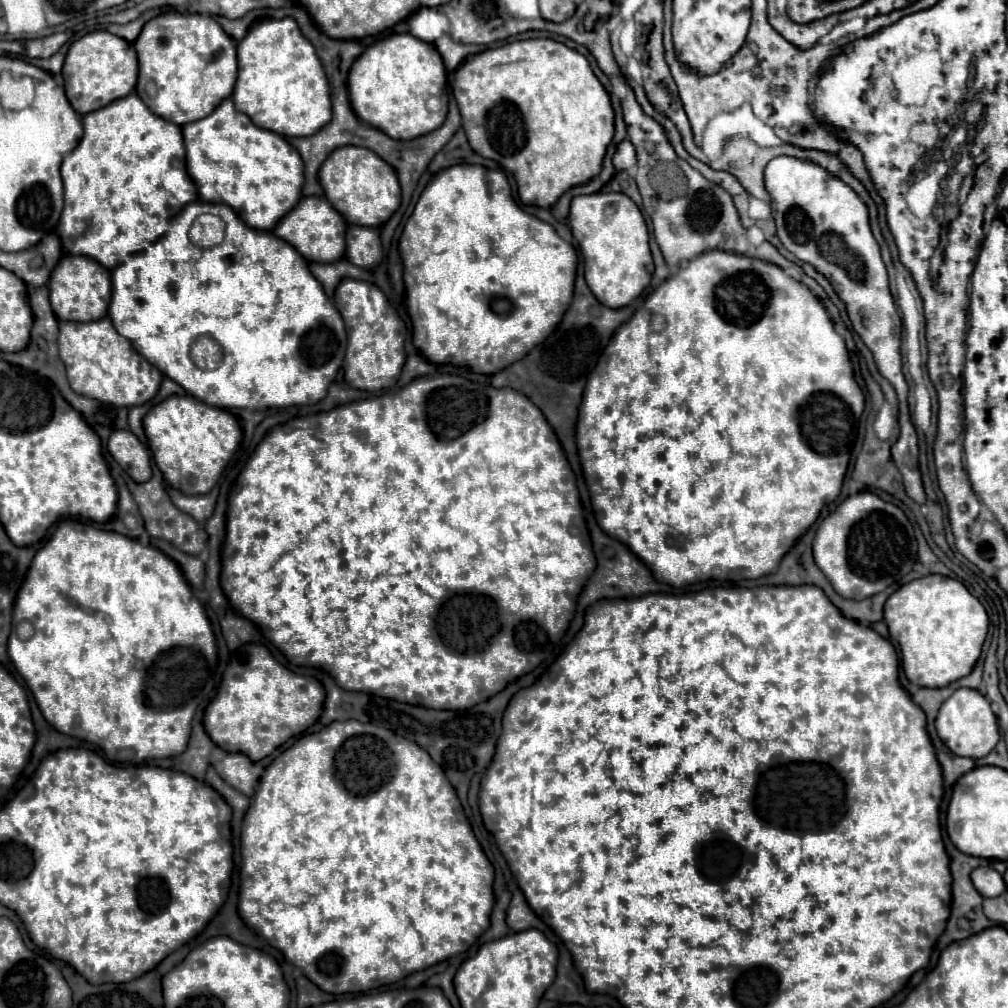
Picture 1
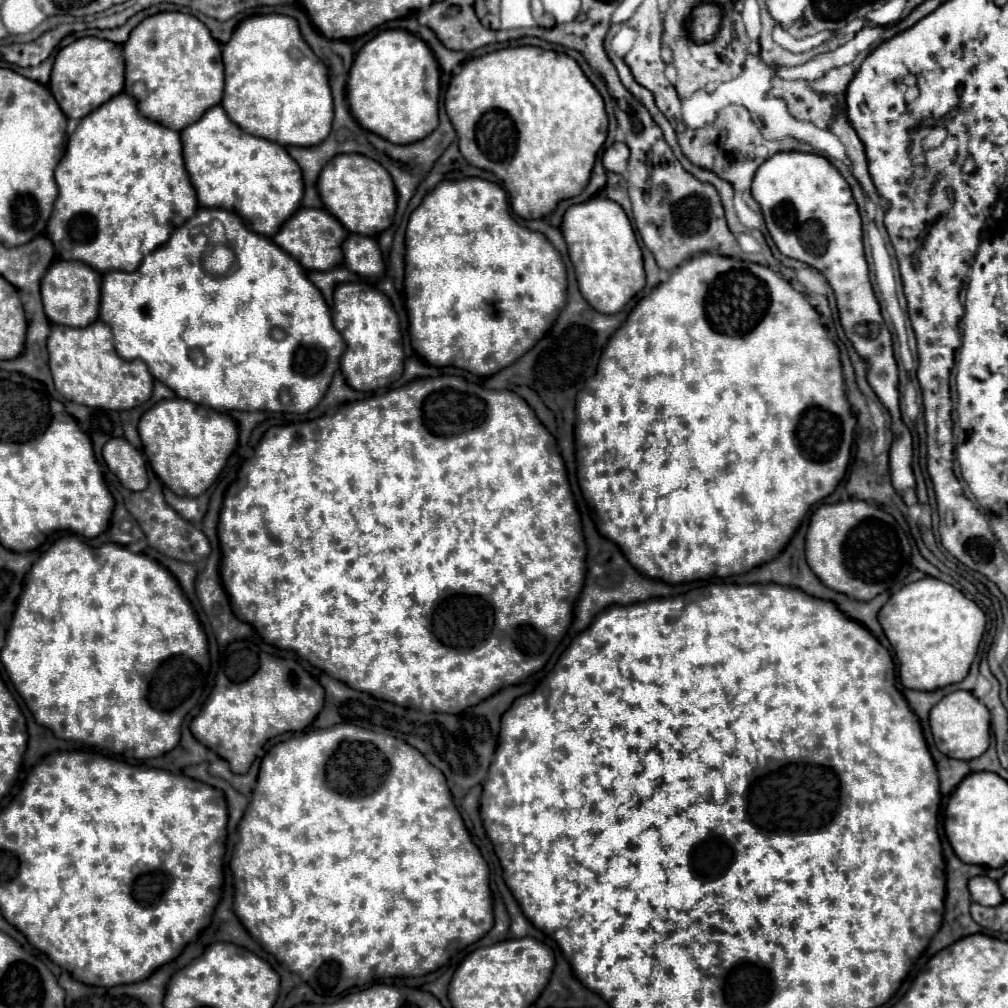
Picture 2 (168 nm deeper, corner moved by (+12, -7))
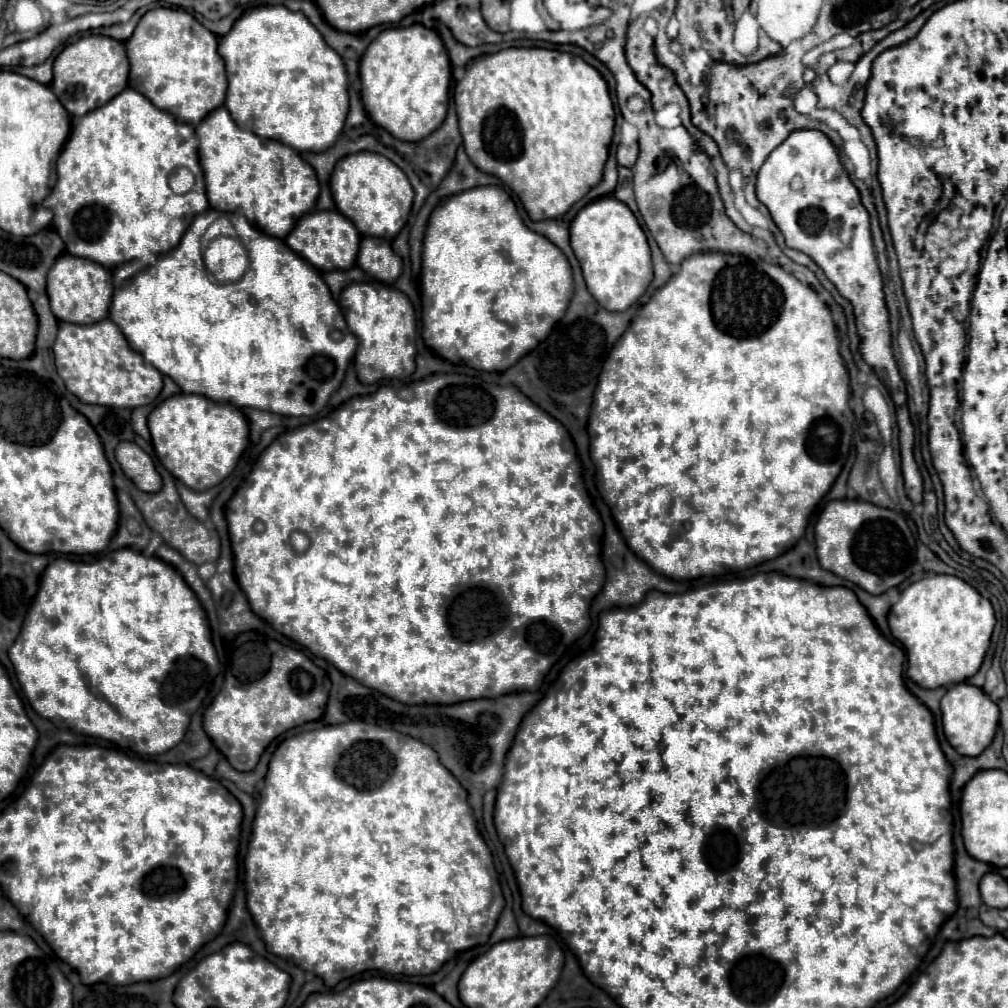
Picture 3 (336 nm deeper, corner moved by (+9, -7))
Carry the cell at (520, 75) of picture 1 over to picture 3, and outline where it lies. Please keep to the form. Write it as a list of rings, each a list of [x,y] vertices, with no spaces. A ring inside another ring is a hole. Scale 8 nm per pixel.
[[[507,48],[507,50],[499,50],[495,54],[487,54],[487,56],[481,56],[481,58],[473,60],[469,64],[467,76],[461,82],[457,82],[453,96],[455,96],[459,130],[461,130],[461,136],[463,136],[463,146],[465,146],[467,156],[471,158],[471,162],[481,172],[493,174],[499,180],[503,180],[505,184],[509,184],[511,190],[521,198],[521,202],[523,202],[523,206],[525,206],[525,210],[527,210],[527,214],[533,222],[563,216],[595,184],[601,182],[603,168],[605,168],[605,162],[607,162],[607,156],[609,156],[609,144],[611,144],[611,138],[613,138],[613,128],[615,128],[615,110],[613,110],[613,102],[609,98],[605,78],[593,66],[589,66],[583,58],[579,58],[575,54],[559,52],[559,50],[547,50],[547,48]]]

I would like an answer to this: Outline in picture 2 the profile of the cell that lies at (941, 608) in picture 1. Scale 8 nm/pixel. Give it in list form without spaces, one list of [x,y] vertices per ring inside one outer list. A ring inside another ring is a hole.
[[[926,576],[894,592],[878,612],[878,622],[896,652],[902,686],[910,690],[934,690],[966,678],[984,636],[986,616],[960,590]]]

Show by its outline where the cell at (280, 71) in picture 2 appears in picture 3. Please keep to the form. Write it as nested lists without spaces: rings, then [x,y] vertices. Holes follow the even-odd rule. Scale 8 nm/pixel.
[[[285,6],[251,8],[233,24],[229,34],[219,38],[217,52],[225,62],[228,80],[225,106],[239,128],[283,142],[299,152],[325,152],[335,144],[349,112],[347,68],[303,12],[291,12]]]

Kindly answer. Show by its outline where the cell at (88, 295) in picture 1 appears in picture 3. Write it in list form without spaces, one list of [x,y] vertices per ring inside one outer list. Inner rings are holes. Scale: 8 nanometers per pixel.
[[[61,254],[47,274],[47,294],[51,300],[51,310],[63,322],[95,324],[97,320],[107,318],[113,290],[113,276],[105,266],[71,254]]]

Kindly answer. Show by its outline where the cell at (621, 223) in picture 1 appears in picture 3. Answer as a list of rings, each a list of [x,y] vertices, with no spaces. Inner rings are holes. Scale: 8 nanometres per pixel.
[[[613,196],[589,202],[571,222],[571,248],[593,298],[609,312],[627,310],[653,280],[651,250],[635,214]]]

